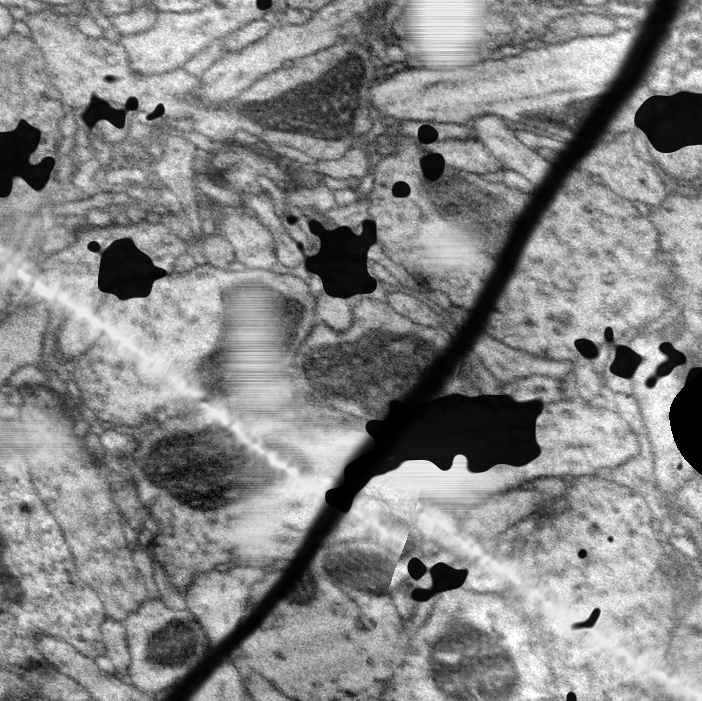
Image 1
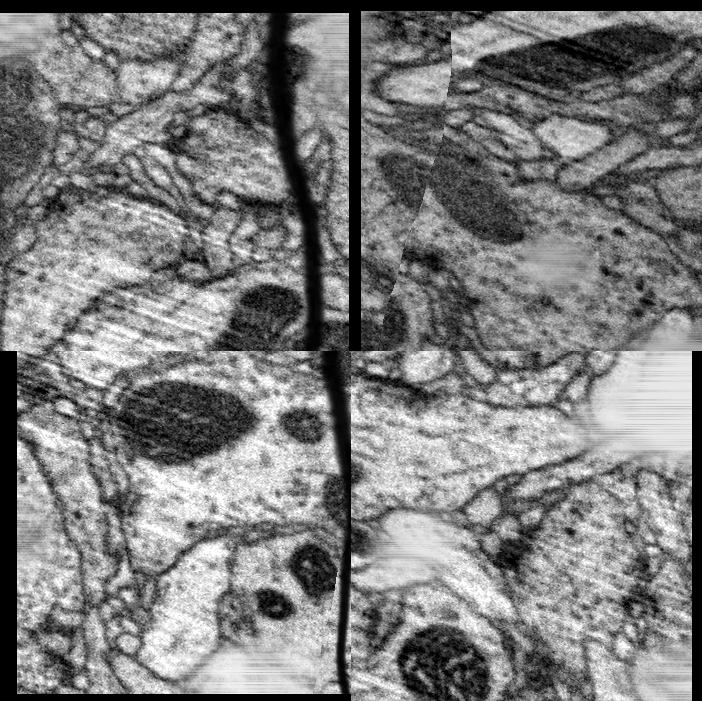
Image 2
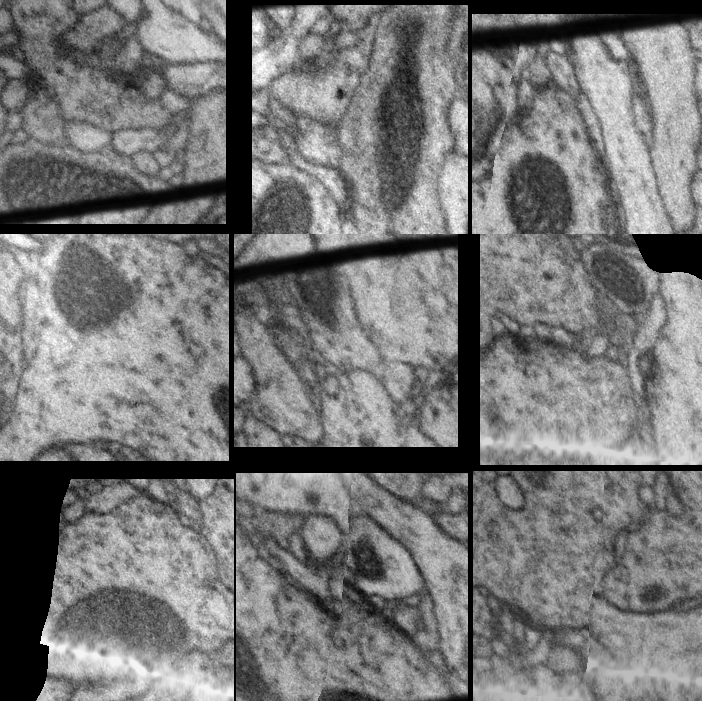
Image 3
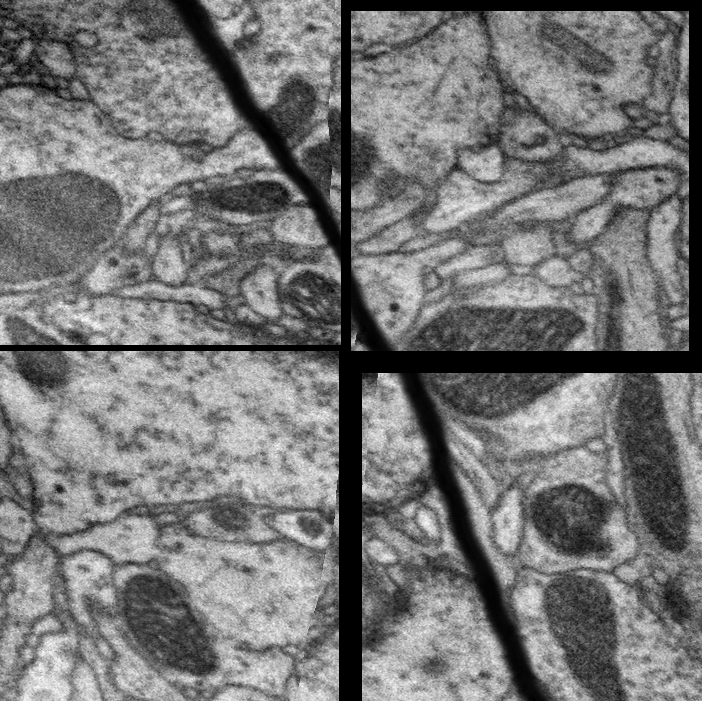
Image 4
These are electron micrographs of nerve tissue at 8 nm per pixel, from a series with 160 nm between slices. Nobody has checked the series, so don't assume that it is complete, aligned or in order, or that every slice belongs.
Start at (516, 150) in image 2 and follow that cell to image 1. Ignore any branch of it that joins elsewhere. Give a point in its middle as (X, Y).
(497, 135)

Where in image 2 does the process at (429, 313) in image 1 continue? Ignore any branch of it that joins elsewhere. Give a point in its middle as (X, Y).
(337, 293)

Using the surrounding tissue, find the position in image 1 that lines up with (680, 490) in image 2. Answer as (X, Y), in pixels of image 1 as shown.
(685, 480)

